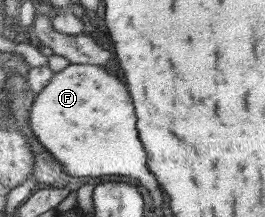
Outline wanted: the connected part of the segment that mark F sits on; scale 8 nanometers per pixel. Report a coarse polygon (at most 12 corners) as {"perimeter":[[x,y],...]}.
{"perimeter":[[69,64],[35,100],[39,141],[69,175],[157,188],[133,98]]}

